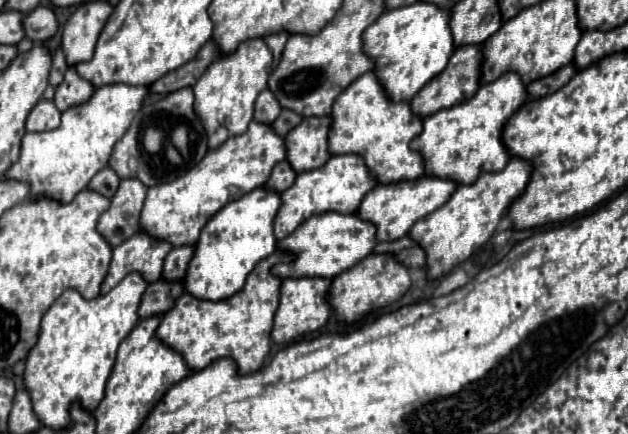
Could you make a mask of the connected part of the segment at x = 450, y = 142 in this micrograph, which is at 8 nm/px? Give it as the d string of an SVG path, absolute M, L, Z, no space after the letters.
M506 72L490 84L478 88L478 92L452 108L440 110L424 118L424 130L410 144L426 158L424 174L438 174L438 178L454 178L454 182L470 184L476 182L482 172L498 172L510 160L502 144L502 128L508 118L526 102L528 94L524 82L516 72Z

